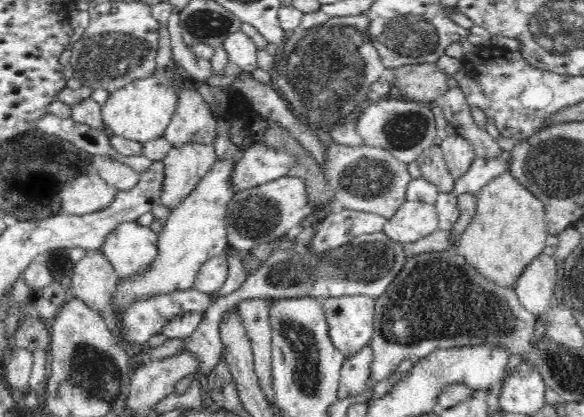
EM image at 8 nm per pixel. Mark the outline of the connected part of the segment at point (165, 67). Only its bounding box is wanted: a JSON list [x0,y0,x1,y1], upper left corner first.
[102,26,180,144]

